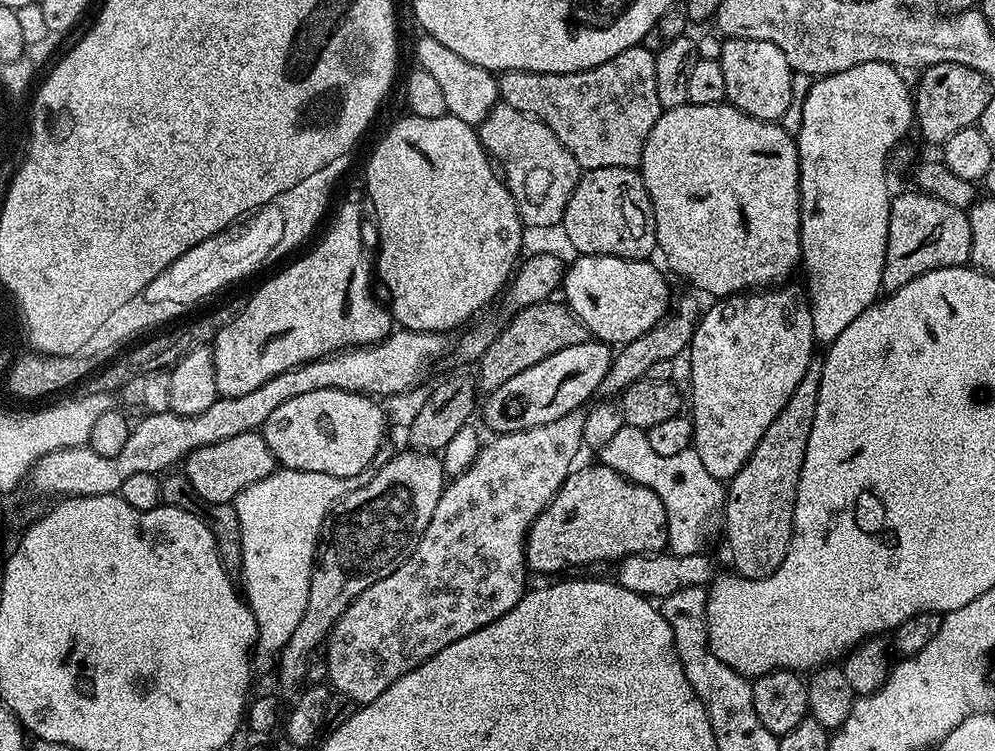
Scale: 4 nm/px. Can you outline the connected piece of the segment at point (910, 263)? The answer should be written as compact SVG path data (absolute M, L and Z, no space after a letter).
M919 190L900 192L890 200L890 222L886 258L882 266L881 289L897 292L906 282L914 282L930 270L963 268L970 261L970 222L968 213Z

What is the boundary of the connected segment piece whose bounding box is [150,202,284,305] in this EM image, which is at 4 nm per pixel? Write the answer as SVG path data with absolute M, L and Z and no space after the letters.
M273 202L256 209L231 228L224 229L218 235L212 235L198 246L192 247L181 256L182 260L174 266L174 272L168 272L164 278L152 282L154 286L150 292L156 294L154 300L182 300L178 304L186 304L188 300L199 305L204 298L224 286L248 277L267 259L279 261L281 257L276 253L276 248L280 248L280 240L284 240L284 208L278 202Z

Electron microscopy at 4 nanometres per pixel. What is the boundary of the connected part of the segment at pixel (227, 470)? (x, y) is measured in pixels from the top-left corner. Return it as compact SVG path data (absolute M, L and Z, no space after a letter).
M259 431L234 434L234 438L226 438L226 442L202 446L182 461L182 474L190 482L190 486L194 486L197 496L205 505L233 503L236 495L246 490L246 486L262 482L262 478L277 471L277 468L274 454L270 454L270 448L266 446Z

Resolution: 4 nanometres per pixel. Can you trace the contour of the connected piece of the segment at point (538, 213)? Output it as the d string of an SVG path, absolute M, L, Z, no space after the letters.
M498 102L490 110L488 117L478 125L478 135L481 146L498 165L502 179L518 206L521 221L529 229L552 228L555 224L557 227L563 221L566 214L566 202L570 202L570 194L574 194L578 186L582 169L580 163L574 158L574 154L570 154L570 150L566 150L566 146L558 142L554 130L550 130L550 126L546 126L542 121L522 114L522 110L514 110L514 106L506 106Z

